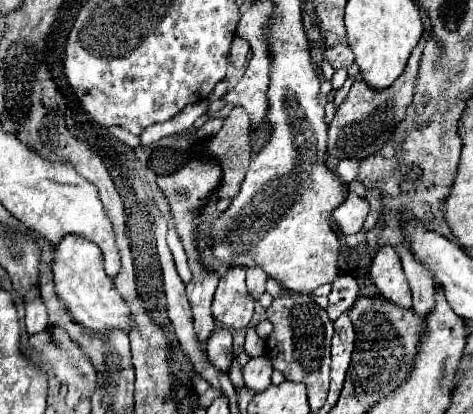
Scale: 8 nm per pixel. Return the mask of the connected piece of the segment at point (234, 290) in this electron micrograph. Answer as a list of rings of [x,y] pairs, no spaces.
[[[228,268],[214,294],[212,316],[228,328],[248,326],[254,314],[254,298],[248,294],[244,278],[244,268]]]

